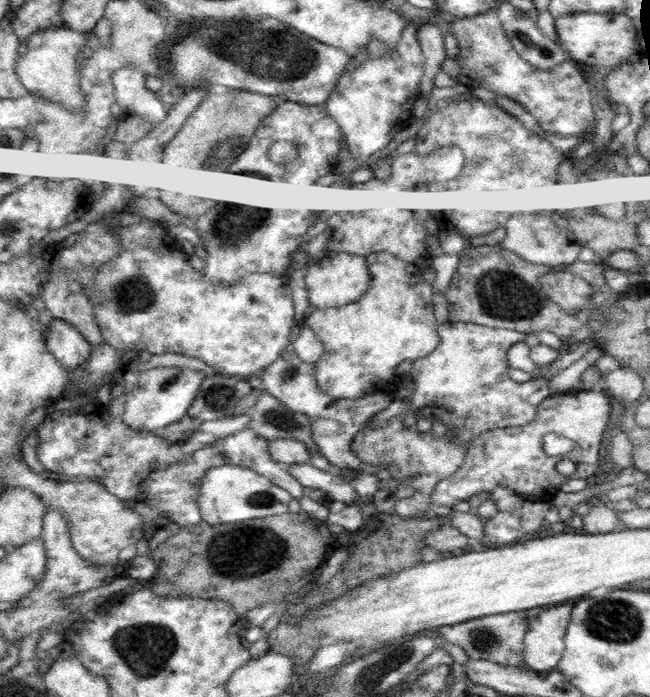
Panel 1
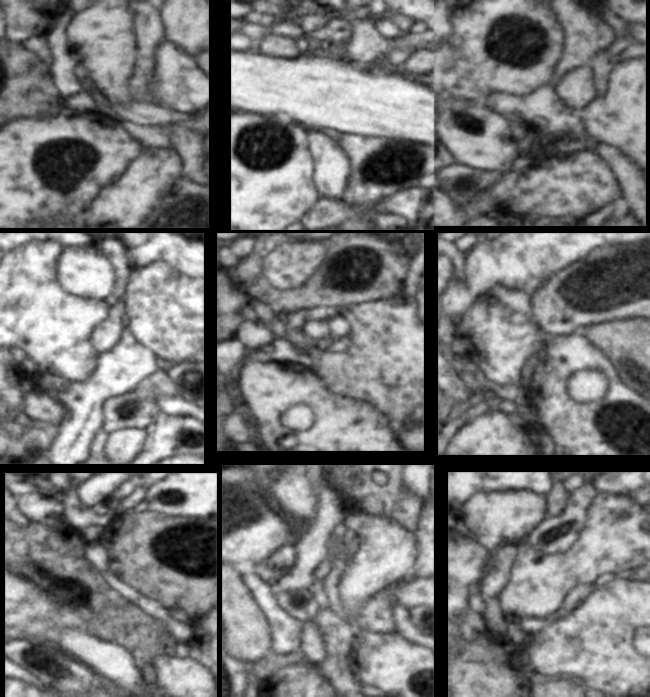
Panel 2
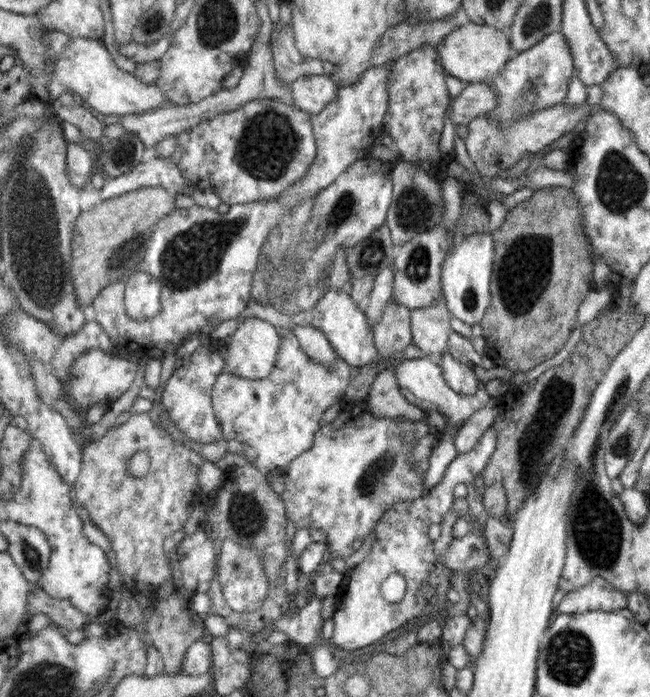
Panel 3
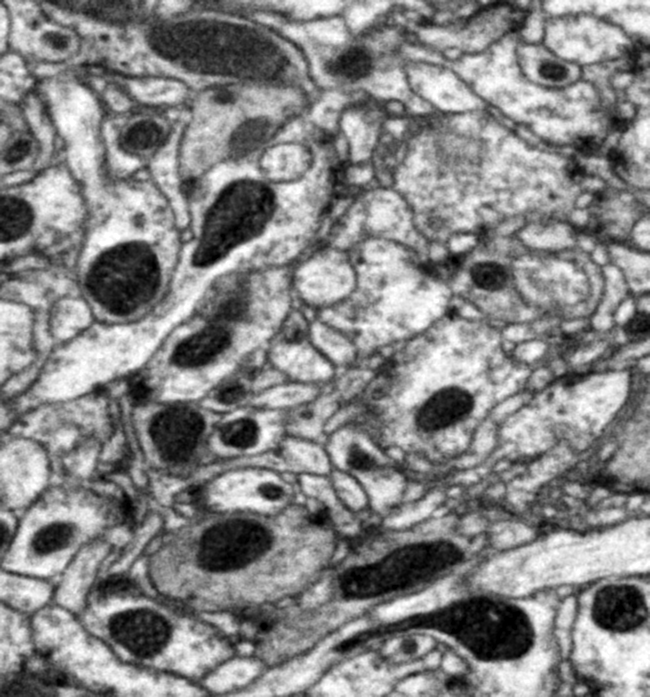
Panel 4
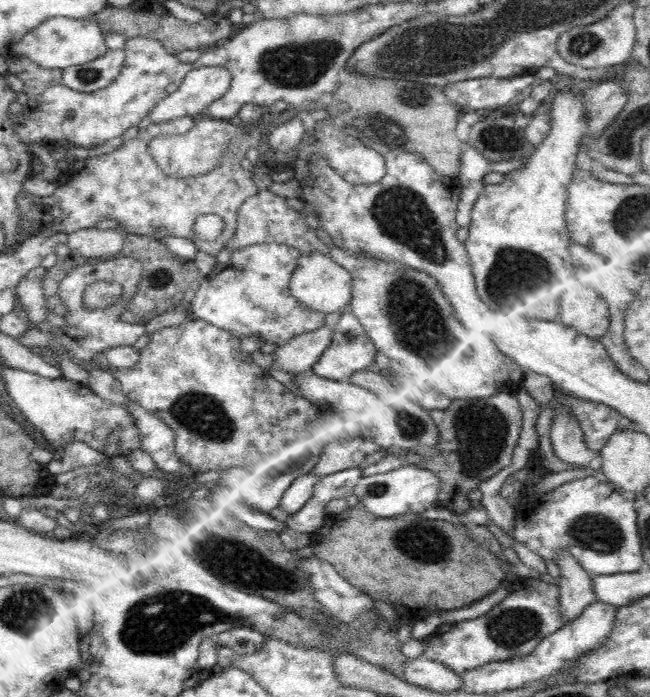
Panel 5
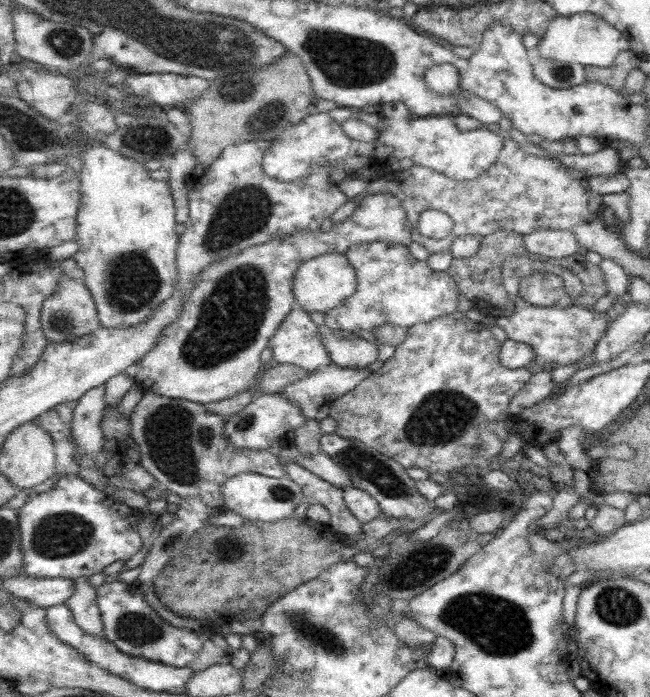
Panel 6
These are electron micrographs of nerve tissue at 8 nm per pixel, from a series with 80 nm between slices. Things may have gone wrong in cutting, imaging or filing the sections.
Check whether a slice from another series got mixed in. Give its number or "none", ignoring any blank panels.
none

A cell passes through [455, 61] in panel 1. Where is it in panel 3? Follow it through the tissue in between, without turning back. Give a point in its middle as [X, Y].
[79, 572]

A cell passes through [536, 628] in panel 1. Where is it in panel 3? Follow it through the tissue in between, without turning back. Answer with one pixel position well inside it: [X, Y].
[597, 596]

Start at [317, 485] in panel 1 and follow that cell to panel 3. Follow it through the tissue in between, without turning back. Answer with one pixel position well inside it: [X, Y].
[461, 379]

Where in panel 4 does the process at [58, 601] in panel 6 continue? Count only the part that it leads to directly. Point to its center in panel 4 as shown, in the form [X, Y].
[26, 595]

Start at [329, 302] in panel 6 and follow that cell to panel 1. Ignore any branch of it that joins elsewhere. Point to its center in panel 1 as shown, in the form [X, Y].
[341, 279]

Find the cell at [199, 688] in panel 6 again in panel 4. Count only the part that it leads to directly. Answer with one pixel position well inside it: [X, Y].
[238, 673]

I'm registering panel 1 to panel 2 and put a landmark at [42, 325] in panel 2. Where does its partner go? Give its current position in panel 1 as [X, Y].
[377, 335]

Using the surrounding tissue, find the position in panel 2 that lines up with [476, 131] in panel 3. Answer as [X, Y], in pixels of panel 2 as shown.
[110, 16]

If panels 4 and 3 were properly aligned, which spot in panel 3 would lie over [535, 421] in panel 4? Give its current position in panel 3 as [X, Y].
[385, 563]

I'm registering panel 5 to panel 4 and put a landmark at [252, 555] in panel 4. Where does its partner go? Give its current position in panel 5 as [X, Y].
[401, 552]

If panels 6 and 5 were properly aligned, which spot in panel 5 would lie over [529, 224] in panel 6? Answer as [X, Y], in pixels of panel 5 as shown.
[116, 227]

